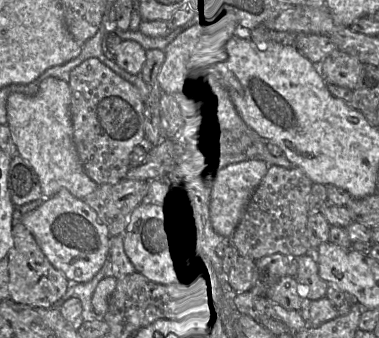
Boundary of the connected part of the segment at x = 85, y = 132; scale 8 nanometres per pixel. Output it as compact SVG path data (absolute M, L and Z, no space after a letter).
M97 58L84 60L71 71L68 81L71 92L73 137L79 159L87 175L98 185L125 179L131 165L130 155L145 139L144 109L138 89L120 77Z

